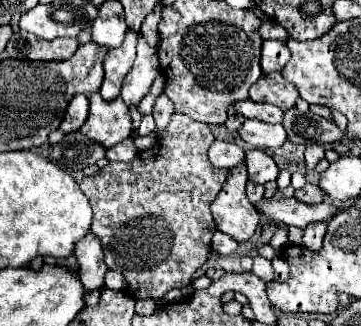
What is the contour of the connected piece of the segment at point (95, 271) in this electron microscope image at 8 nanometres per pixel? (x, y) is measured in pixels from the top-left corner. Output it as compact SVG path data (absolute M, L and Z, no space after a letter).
M88 233L84 239L80 239L74 247L78 277L88 293L98 291L104 287L104 275L106 275L106 263L102 255L102 245Z

